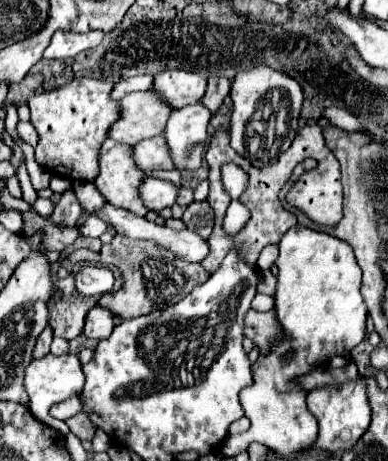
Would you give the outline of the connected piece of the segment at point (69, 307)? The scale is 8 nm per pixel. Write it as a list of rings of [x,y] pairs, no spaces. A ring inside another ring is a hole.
[[[51,264],[51,281],[59,293],[57,299],[48,305],[48,309],[51,309],[51,317],[53,317],[53,321],[49,321],[49,325],[53,329],[53,337],[61,337],[61,339],[69,341],[69,339],[75,339],[77,335],[81,335],[85,315],[91,307],[97,305],[99,297],[83,299],[83,296],[75,290],[73,276],[69,275],[66,278],[54,278]],[[66,278],[71,278],[71,280],[68,280],[67,283]],[[66,291],[72,293],[62,293]]]

